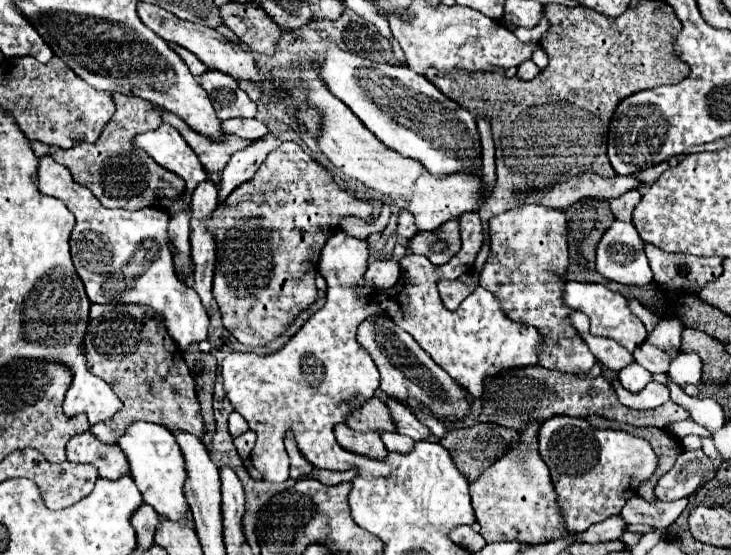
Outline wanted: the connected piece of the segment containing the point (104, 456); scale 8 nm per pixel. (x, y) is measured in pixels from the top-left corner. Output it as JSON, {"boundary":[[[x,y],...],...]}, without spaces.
{"boundary":[[[90,432],[74,436],[68,442],[68,460],[92,464],[98,468],[98,474],[108,480],[116,480],[118,476],[130,474],[122,450],[116,444],[104,444],[96,440]]]}

